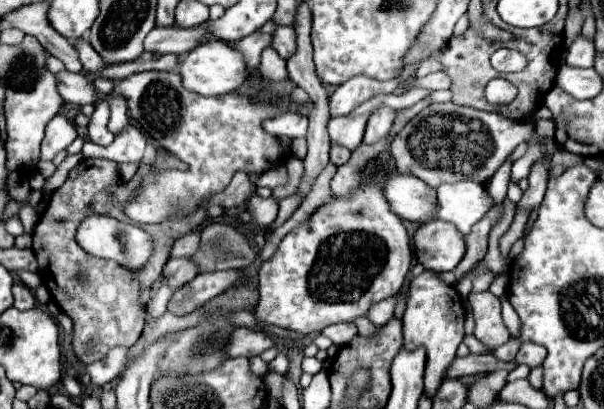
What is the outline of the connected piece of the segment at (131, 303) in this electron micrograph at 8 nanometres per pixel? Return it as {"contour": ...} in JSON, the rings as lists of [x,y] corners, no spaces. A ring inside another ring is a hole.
{"contour":[[[82,159],[70,173],[60,189],[50,195],[48,207],[42,213],[34,233],[32,251],[38,259],[38,273],[48,287],[50,295],[58,307],[74,323],[74,351],[82,361],[96,361],[106,357],[106,353],[118,345],[132,347],[144,327],[144,305],[148,301],[146,293],[152,283],[160,277],[172,243],[182,235],[206,221],[206,211],[198,209],[188,219],[166,221],[162,225],[150,225],[150,235],[154,239],[154,257],[142,273],[130,273],[118,267],[114,261],[92,259],[90,253],[82,251],[76,241],[78,225],[88,215],[108,215],[110,209],[122,203],[128,187],[118,173],[118,165],[106,159]],[[78,273],[88,275],[88,283],[78,283]]]}

